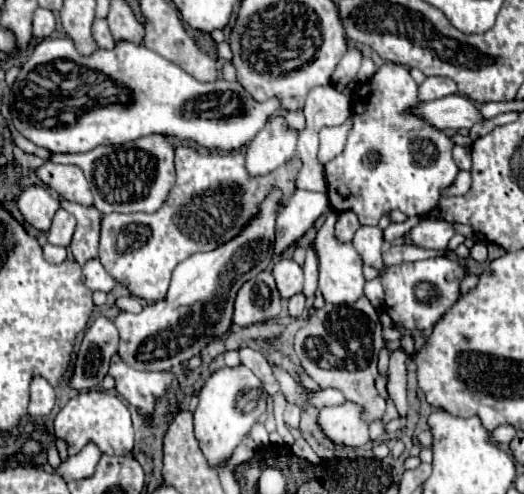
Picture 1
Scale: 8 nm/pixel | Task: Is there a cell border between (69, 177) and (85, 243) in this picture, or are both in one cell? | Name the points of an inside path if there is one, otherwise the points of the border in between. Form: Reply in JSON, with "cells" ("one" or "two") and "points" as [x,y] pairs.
{"cells":"two","points":[[59,198],[65,198],[69,201],[80,203],[86,206],[93,206]]}

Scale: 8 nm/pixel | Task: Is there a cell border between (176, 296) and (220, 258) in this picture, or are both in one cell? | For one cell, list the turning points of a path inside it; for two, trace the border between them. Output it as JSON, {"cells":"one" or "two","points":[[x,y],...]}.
{"cells":"one","points":[[175,292],[188,289]]}

